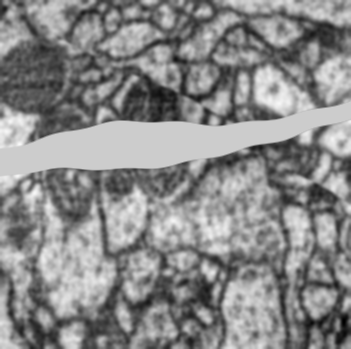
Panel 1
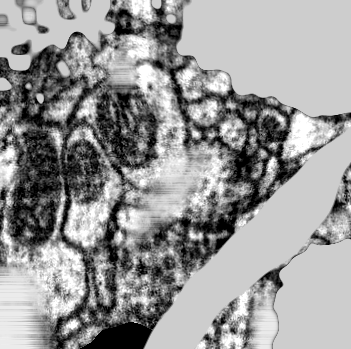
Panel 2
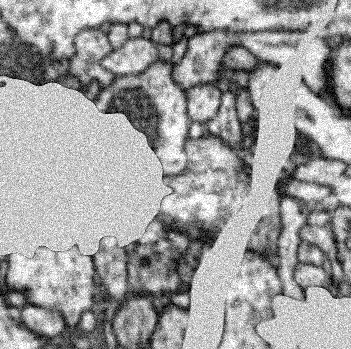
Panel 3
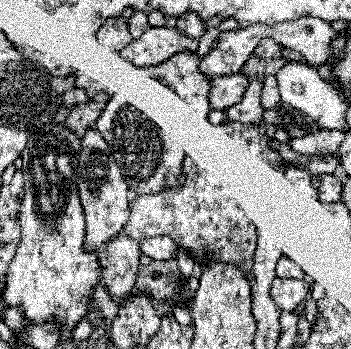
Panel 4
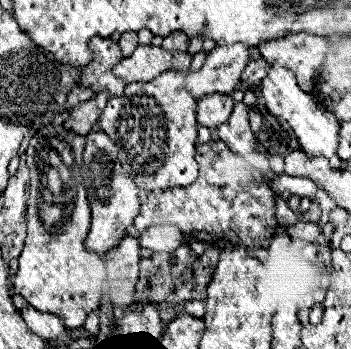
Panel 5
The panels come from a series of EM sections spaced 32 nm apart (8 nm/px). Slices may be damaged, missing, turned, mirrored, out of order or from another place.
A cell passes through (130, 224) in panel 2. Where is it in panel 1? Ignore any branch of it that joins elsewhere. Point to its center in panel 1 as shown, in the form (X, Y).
(183, 260)

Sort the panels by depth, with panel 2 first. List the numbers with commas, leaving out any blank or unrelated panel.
2, 5, 3, 4, 1

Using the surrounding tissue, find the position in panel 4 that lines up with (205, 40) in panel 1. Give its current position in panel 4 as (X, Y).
(233, 52)

